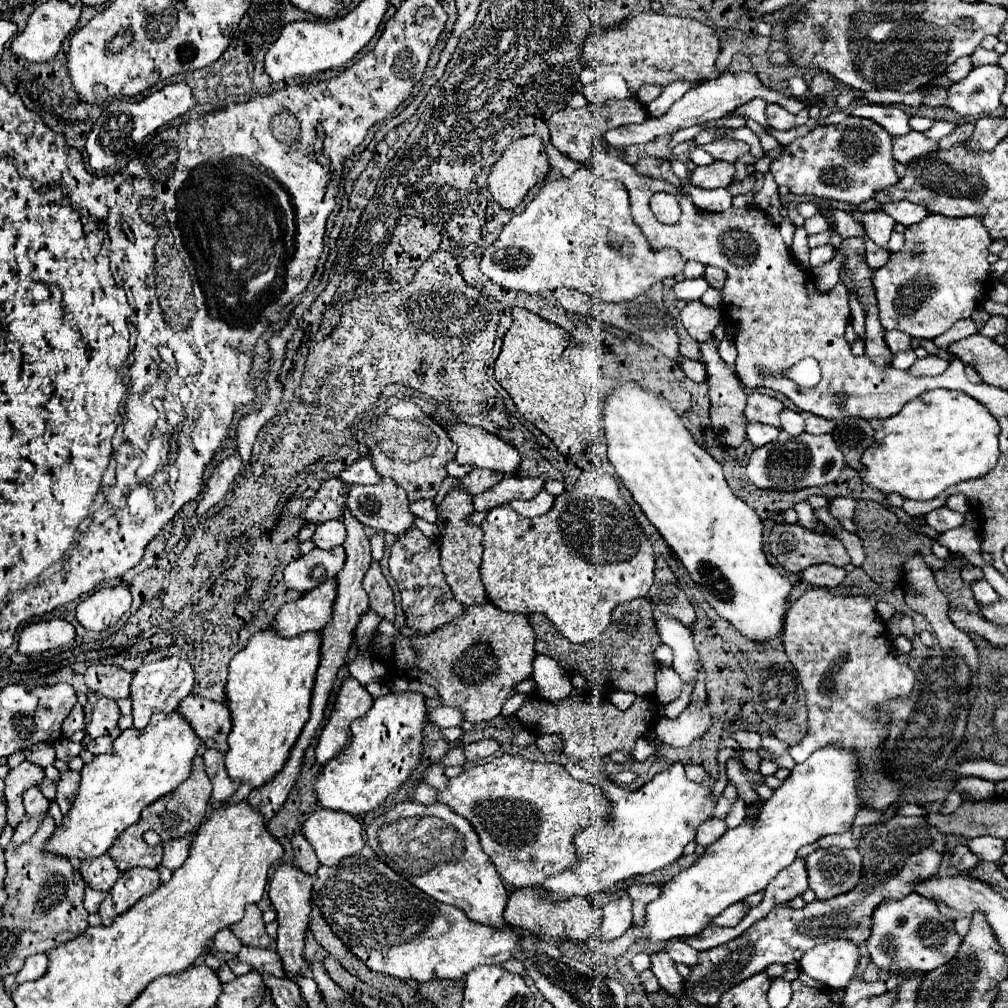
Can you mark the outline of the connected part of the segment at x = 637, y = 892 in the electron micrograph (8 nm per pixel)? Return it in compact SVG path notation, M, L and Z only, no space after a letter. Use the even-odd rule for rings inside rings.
M632 884L628 888L628 896L632 900L632 912L634 912L634 926L644 926L646 918L646 906L654 902L660 896L660 886L652 884Z

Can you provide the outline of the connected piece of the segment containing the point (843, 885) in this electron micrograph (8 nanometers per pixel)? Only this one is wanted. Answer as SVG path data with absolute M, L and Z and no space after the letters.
M818 848L804 862L810 890L820 900L852 890L862 874L862 856L856 848Z

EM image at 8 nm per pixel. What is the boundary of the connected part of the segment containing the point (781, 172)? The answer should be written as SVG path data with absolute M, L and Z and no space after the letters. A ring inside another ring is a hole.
M850 116L836 126L816 126L802 138L786 146L780 160L770 164L778 186L788 186L792 194L812 194L844 204L860 204L872 198L872 192L896 184L892 160L892 136L872 120Z

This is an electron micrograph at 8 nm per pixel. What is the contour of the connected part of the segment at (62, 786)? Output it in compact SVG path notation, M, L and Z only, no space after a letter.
M74 770L60 772L56 784L56 804L60 806L62 812L68 812L68 804L72 804L72 796L76 792L76 784L80 784L80 774Z

